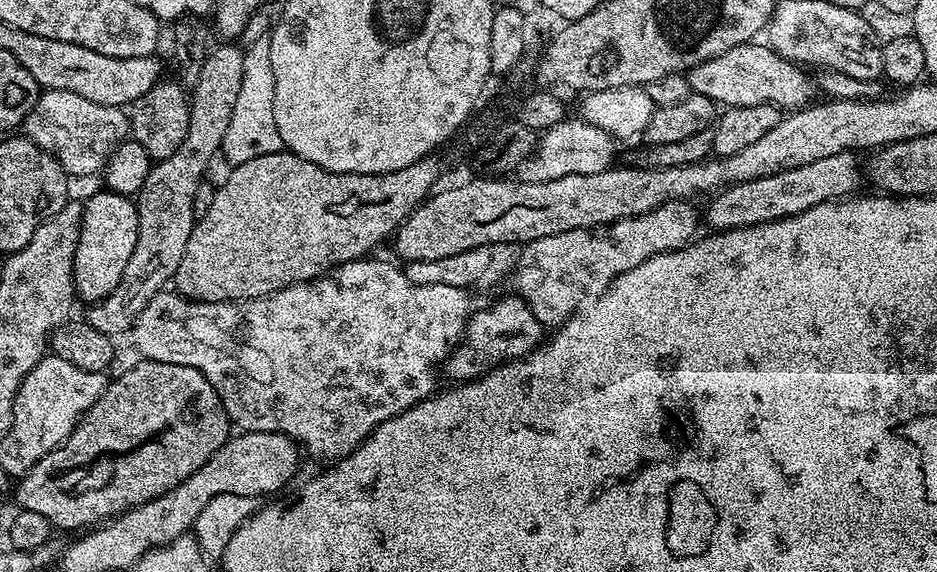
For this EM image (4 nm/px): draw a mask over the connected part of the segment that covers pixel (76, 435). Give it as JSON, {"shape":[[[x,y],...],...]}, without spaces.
{"shape":[[[141,359],[139,363],[134,365],[129,372],[122,373],[113,384],[111,381],[105,387],[104,393],[98,398],[98,402],[94,402],[94,406],[90,406],[90,410],[84,413],[83,418],[76,423],[76,429],[53,452],[41,458],[25,476],[21,476],[15,481],[14,496],[16,492],[17,505],[20,508],[34,510],[34,514],[42,514],[42,518],[49,520],[53,529],[56,530],[60,530],[60,528],[84,528],[80,530],[88,530],[109,518],[119,516],[121,512],[126,512],[129,508],[134,508],[138,504],[145,504],[156,496],[166,494],[171,488],[178,486],[178,482],[190,478],[190,474],[194,474],[194,470],[201,468],[227,442],[230,435],[228,415],[214,390],[214,386],[210,386],[210,382],[202,373],[194,370],[194,366],[174,366],[170,362]]]}

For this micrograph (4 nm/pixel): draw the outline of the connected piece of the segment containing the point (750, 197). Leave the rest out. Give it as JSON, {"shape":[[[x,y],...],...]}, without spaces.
{"shape":[[[849,150],[830,154],[830,158],[818,158],[806,166],[786,168],[769,176],[754,178],[750,182],[733,184],[732,187],[717,191],[711,197],[706,224],[712,230],[745,228],[754,224],[765,224],[771,220],[781,220],[810,206],[818,206],[827,200],[839,200],[859,193],[862,184],[862,164],[856,161],[857,153]]]}

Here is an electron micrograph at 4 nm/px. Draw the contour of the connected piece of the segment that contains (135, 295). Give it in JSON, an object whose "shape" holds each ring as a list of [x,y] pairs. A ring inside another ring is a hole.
{"shape":[[[232,42],[217,43],[209,52],[206,62],[202,62],[202,74],[198,74],[198,82],[190,90],[188,106],[190,122],[186,130],[186,138],[182,146],[174,150],[174,154],[153,163],[142,190],[135,197],[138,210],[138,242],[134,246],[134,254],[130,254],[130,262],[126,262],[126,270],[118,287],[104,300],[95,301],[89,307],[92,309],[86,313],[88,324],[94,326],[94,330],[102,330],[102,334],[119,338],[123,332],[124,335],[131,333],[132,326],[136,323],[136,315],[146,310],[150,298],[154,298],[169,287],[178,270],[178,262],[182,262],[182,254],[186,254],[186,242],[190,242],[192,227],[197,221],[194,214],[194,194],[198,194],[202,181],[207,177],[204,175],[207,174],[212,159],[218,156],[224,147],[226,130],[230,126],[230,114],[234,114],[234,102],[238,102],[238,90],[242,90],[245,49],[236,47],[240,46]]]}

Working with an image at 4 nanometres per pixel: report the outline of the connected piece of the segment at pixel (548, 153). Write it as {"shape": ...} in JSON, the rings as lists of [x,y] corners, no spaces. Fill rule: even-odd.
{"shape":[[[566,118],[561,124],[547,129],[537,139],[536,149],[521,162],[518,169],[519,179],[526,182],[550,182],[566,178],[570,174],[598,174],[613,167],[617,141],[606,130],[594,126],[583,118]]]}

